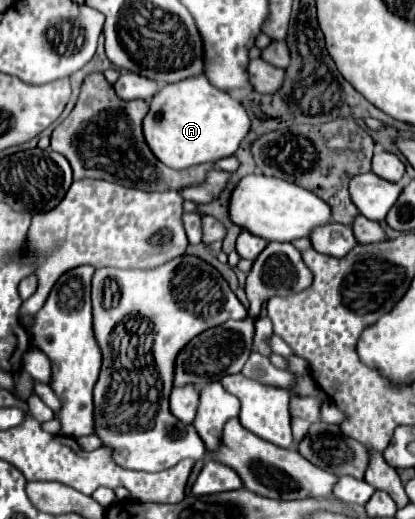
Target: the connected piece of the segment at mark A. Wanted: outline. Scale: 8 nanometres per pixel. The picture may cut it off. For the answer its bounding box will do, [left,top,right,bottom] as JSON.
[142,74,250,170]

